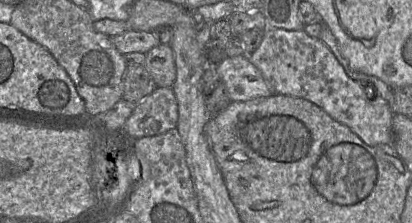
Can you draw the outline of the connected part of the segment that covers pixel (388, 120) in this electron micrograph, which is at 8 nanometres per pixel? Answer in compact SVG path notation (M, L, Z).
M267 28L259 47L251 54L245 55L248 55L250 62L260 70L273 94L300 97L311 101L333 119L347 125L369 146L392 144L394 113L387 101L382 97L369 98L363 86L348 76L333 52L321 39L309 36L303 29Z

